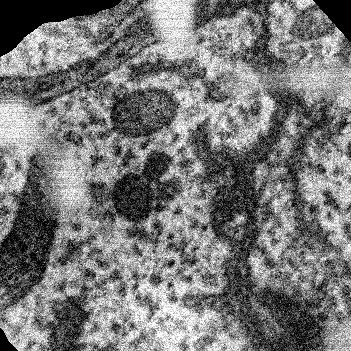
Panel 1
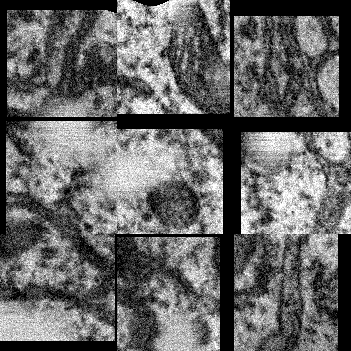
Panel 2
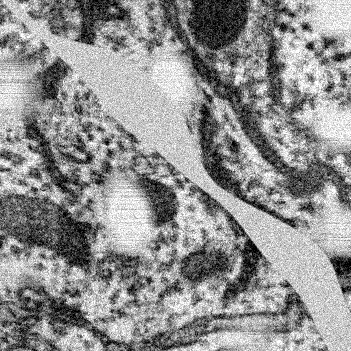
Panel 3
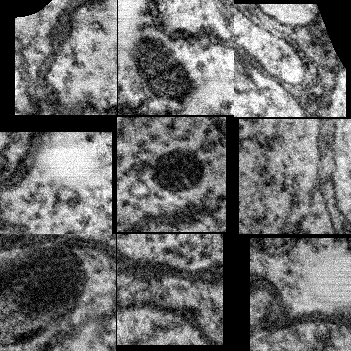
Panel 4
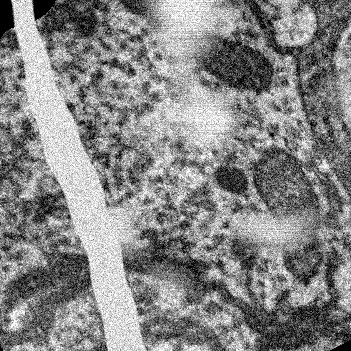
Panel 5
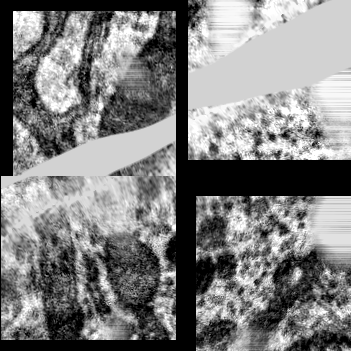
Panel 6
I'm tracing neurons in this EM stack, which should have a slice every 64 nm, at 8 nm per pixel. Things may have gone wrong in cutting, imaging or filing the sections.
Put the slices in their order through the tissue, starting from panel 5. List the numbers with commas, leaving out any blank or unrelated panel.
5, 6, 1, 2, 3, 4

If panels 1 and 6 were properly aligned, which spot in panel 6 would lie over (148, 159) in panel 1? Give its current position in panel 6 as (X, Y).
(171, 244)

